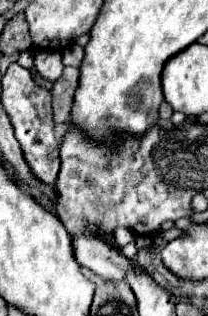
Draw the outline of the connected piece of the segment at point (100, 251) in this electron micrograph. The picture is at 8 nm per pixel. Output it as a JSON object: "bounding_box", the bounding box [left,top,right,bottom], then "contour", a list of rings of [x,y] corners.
{"bounding_box":[72,237,140,281],"contour":[[[72,237],[72,243],[76,261],[106,281],[126,281],[128,273],[140,273],[136,263],[98,237]]]}

